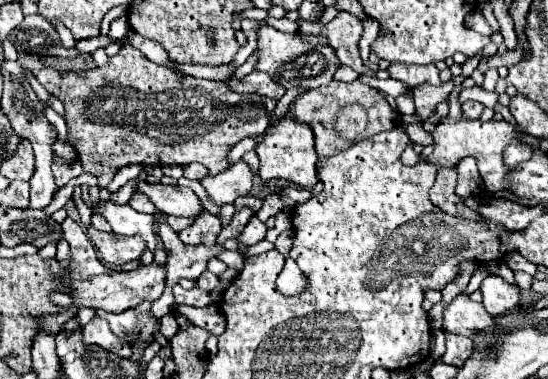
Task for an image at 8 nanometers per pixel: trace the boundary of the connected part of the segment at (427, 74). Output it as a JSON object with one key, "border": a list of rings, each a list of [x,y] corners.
{"border":[[[393,63],[389,67],[389,73],[391,73],[393,79],[403,81],[411,89],[415,89],[415,87],[419,87],[423,83],[441,85],[439,71],[437,71],[437,67],[433,63],[431,65],[401,65],[401,63]]]}

